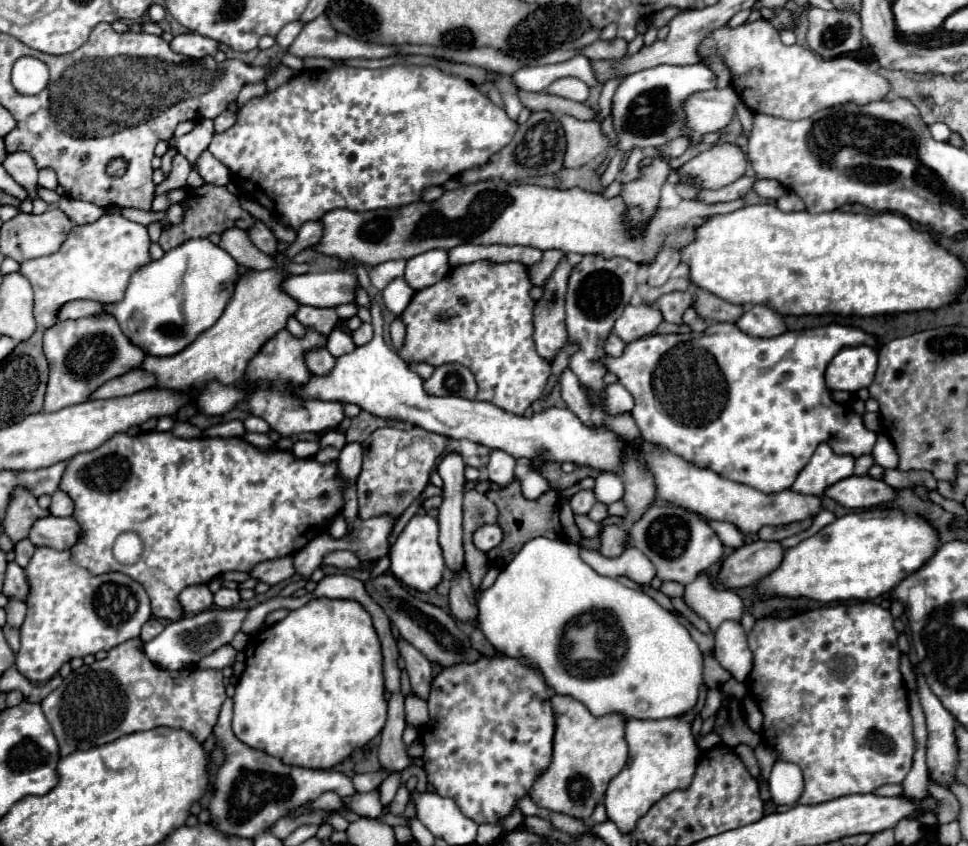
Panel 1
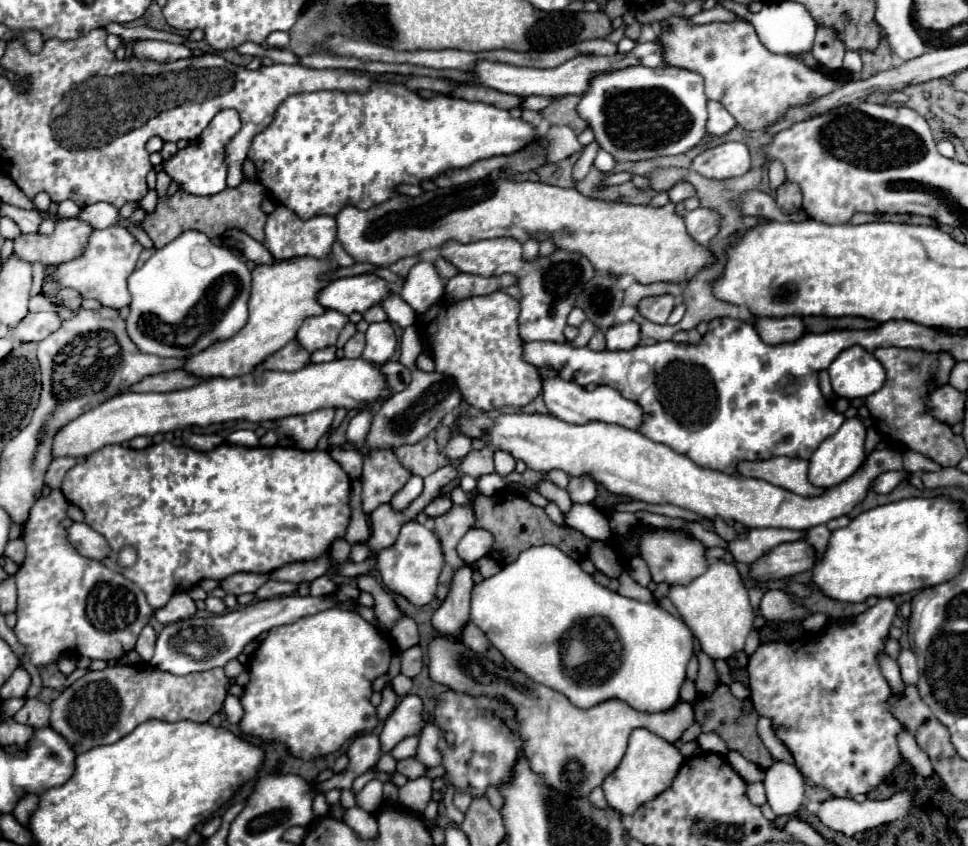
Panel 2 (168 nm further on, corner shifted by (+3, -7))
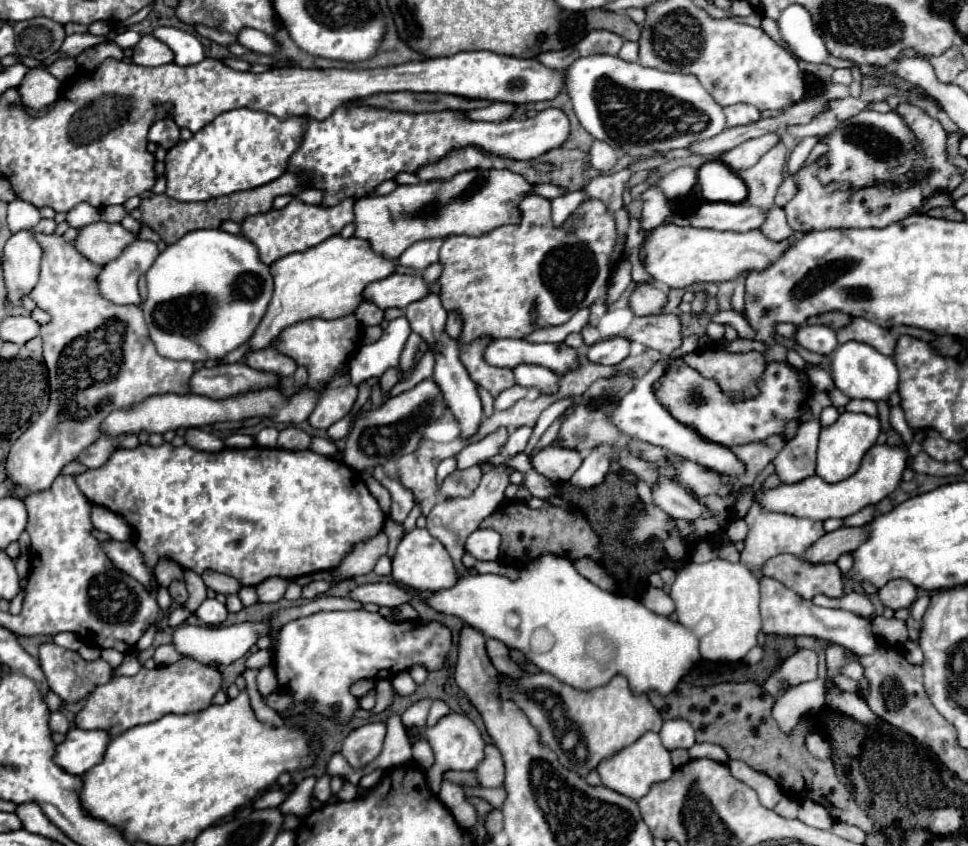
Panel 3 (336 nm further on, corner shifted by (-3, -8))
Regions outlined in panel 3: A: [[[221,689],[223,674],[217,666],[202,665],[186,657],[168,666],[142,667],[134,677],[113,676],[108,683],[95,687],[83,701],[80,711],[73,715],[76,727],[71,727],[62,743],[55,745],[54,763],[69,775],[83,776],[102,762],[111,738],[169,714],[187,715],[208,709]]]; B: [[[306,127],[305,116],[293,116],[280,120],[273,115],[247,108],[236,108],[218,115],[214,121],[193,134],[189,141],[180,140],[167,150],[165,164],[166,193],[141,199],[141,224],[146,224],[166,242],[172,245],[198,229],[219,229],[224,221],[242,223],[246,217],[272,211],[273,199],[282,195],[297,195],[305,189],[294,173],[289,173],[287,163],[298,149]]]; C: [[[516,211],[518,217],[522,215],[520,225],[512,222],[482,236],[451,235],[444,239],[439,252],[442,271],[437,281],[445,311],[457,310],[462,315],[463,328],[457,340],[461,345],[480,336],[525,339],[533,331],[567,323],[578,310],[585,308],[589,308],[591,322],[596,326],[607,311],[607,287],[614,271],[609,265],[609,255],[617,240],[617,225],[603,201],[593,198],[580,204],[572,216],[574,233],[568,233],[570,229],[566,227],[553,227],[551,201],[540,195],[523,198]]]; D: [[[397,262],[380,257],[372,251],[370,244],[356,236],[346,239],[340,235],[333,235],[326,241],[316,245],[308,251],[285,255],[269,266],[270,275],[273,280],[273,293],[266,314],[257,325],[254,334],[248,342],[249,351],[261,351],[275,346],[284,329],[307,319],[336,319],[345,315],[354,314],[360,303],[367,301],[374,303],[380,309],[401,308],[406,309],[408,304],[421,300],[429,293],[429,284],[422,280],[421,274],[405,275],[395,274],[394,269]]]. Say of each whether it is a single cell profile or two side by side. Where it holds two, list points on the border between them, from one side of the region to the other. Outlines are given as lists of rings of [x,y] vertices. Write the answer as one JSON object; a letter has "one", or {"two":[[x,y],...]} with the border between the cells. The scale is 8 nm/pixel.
{"A":{"two":[[76,727],[104,730],[111,737]]},"B":{"two":[[286,170],[276,178],[259,186],[236,190],[206,200],[182,201],[165,194]]},"C":"one","D":{"two":[[394,273],[372,280],[361,291],[361,298],[363,300]]}}

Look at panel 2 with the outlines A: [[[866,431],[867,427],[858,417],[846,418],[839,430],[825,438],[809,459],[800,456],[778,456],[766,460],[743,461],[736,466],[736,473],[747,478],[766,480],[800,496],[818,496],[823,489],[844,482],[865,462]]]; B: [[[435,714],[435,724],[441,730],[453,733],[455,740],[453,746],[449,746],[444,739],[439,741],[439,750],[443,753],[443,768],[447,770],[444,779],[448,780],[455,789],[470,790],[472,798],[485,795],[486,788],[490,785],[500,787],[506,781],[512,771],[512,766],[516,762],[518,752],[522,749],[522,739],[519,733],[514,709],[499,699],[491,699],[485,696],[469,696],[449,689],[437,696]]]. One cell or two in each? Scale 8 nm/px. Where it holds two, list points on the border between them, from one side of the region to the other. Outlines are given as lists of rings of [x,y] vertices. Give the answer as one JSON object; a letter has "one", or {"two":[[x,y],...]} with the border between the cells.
{"A":{"two":[[809,459],[808,479],[812,484],[822,489]]},"B":"one"}

